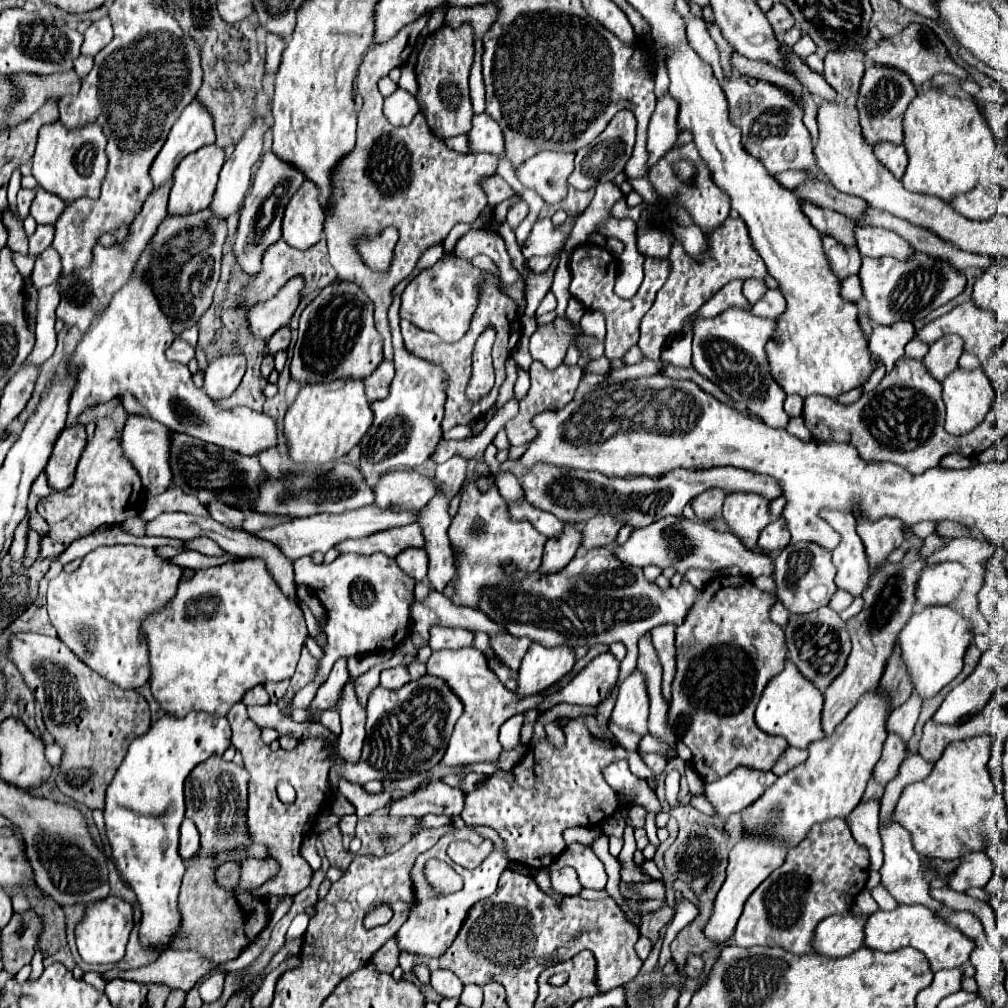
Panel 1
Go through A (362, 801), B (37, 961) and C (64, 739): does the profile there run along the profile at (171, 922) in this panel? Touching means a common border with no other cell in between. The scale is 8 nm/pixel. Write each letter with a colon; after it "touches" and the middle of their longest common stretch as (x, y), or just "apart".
A: apart
B: apart
C: touches (121, 763)

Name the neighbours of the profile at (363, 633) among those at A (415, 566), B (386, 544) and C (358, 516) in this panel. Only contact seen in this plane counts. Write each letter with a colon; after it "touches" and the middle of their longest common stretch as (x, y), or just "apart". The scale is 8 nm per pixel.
A: touches (403, 571)
B: touches (367, 555)
C: touches (301, 556)

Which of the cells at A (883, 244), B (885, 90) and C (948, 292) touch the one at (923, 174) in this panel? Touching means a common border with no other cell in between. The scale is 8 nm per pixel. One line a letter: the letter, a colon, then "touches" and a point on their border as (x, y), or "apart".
A: apart
B: touches (904, 114)
C: apart

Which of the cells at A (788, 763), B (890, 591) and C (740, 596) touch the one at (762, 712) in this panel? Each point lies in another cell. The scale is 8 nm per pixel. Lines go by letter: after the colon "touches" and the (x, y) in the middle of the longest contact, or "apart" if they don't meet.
A: touches (797, 747)
B: touches (821, 713)
C: touches (759, 701)

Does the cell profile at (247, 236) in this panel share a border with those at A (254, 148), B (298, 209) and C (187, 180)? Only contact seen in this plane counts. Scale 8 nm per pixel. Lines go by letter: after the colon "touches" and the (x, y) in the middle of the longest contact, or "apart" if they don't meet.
A: touches (250, 184)
B: touches (287, 205)
C: apart

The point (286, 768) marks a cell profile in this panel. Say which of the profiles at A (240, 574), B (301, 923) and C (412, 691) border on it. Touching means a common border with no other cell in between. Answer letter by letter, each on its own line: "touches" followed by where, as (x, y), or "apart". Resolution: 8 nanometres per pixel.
A: touches (232, 706)
B: apart
C: touches (329, 781)

